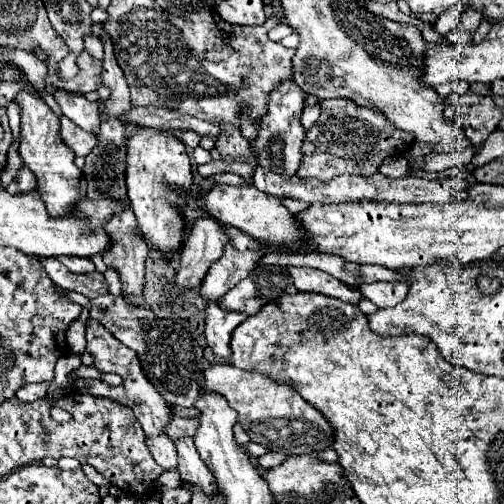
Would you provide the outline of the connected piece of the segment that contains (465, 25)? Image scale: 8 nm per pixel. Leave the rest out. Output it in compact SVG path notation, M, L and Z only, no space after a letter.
M468 10L463 13L458 28L474 34L480 25L483 13L479 10Z

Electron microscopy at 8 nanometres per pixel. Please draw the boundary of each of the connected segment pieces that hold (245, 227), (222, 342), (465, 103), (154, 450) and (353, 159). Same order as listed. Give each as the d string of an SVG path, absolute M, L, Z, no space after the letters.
M215 185L213 189L205 191L201 205L207 213L213 213L215 219L229 223L261 241L273 241L273 245L289 245L289 241L297 241L297 225L293 225L293 213L281 205L281 199L269 197L253 185Z
M209 301L207 303L207 327L205 337L209 347L213 349L213 355L219 359L231 357L231 335L233 331L245 321L245 313L225 313L225 309L219 307L219 303Z
M473 91L465 95L451 93L447 103L455 107L455 121L473 145L481 145L503 119L501 109L495 105L491 95L477 95Z
M159 435L153 439L145 437L145 445L149 447L157 465L163 465L165 469L173 469L177 465L177 449L167 435Z
M325 99L321 101L321 115L307 131L303 141L303 159L297 177L315 177L329 181L341 173L373 175L379 165L395 155L405 153L413 143L413 135L393 127L387 117L377 109L359 107L351 99Z

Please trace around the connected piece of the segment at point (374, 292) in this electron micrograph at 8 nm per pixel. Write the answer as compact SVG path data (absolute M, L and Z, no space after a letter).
M375 281L361 285L359 291L377 307L393 307L407 297L409 287L405 281Z

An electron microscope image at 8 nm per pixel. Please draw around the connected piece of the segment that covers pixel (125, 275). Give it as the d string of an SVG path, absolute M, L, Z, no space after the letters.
M127 207L127 211L119 213L115 219L111 219L107 231L113 239L113 245L107 253L103 253L103 261L107 267L119 273L121 289L127 295L139 297L145 285L145 259L149 247L139 235L131 207Z

